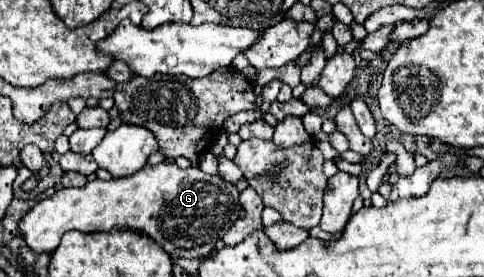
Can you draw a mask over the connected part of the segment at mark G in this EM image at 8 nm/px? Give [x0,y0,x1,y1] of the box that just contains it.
[19,162,243,258]

